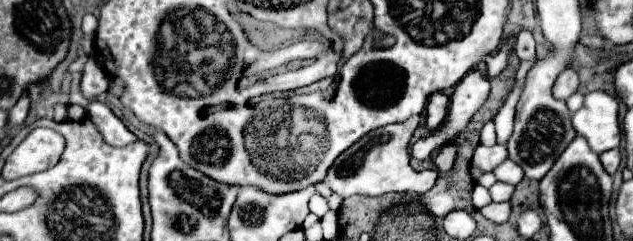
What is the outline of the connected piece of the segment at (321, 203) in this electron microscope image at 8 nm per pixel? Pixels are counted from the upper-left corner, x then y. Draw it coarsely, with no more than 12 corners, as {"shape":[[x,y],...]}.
{"shape":[[313,194],[309,210],[323,218],[329,212],[327,200]]}

